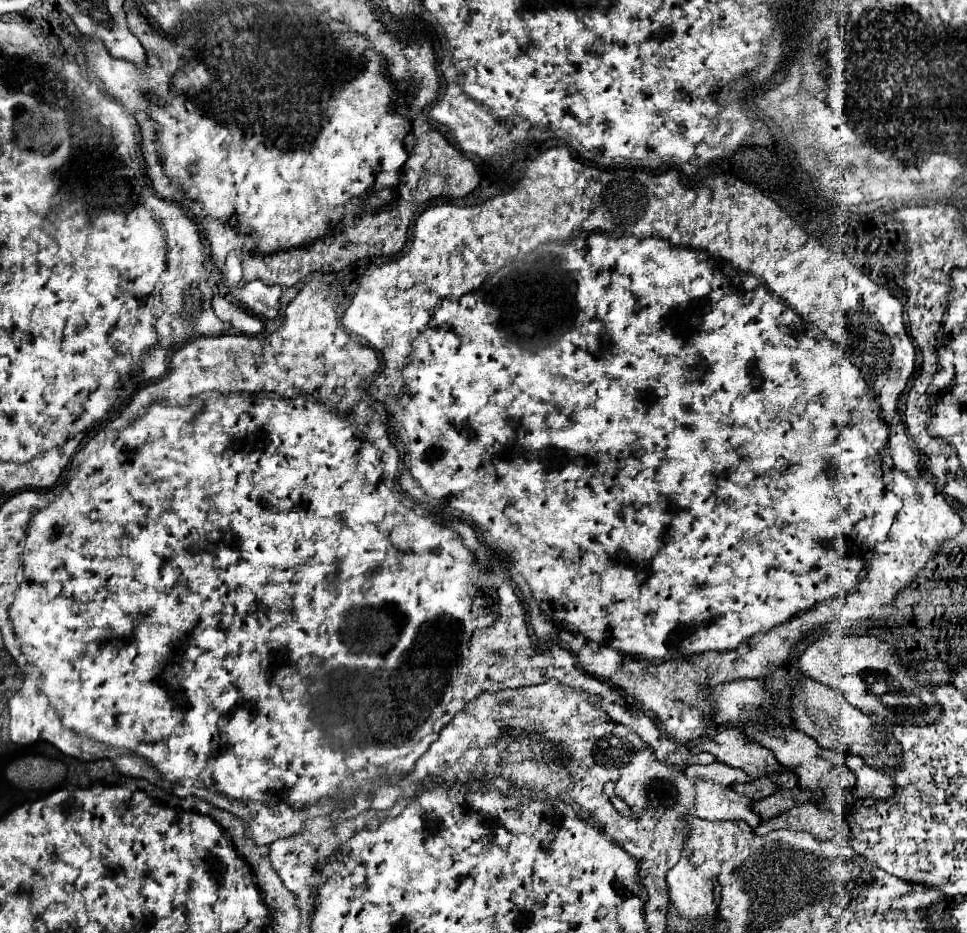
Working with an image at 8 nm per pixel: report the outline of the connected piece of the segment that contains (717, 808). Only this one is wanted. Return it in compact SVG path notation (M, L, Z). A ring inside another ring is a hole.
M696 782L696 804L692 814L704 820L744 820L756 828L762 820L750 808L752 800L732 788L722 788L714 782Z

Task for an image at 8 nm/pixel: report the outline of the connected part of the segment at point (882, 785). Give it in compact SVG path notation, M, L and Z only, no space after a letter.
M848 756L848 766L854 770L860 782L860 798L878 798L878 800L888 800L894 796L894 780L888 776L882 776L868 766L858 766L856 756Z

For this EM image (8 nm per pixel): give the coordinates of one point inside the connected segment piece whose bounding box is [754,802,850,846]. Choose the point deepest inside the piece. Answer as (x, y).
(810, 817)

